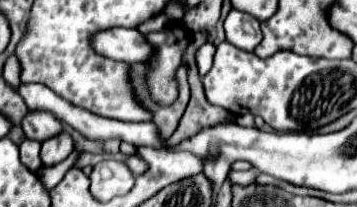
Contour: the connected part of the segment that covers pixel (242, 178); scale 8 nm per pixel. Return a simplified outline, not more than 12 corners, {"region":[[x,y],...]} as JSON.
{"region":[[257,169],[253,171],[229,171],[227,179],[233,185],[249,185],[255,181]]}

